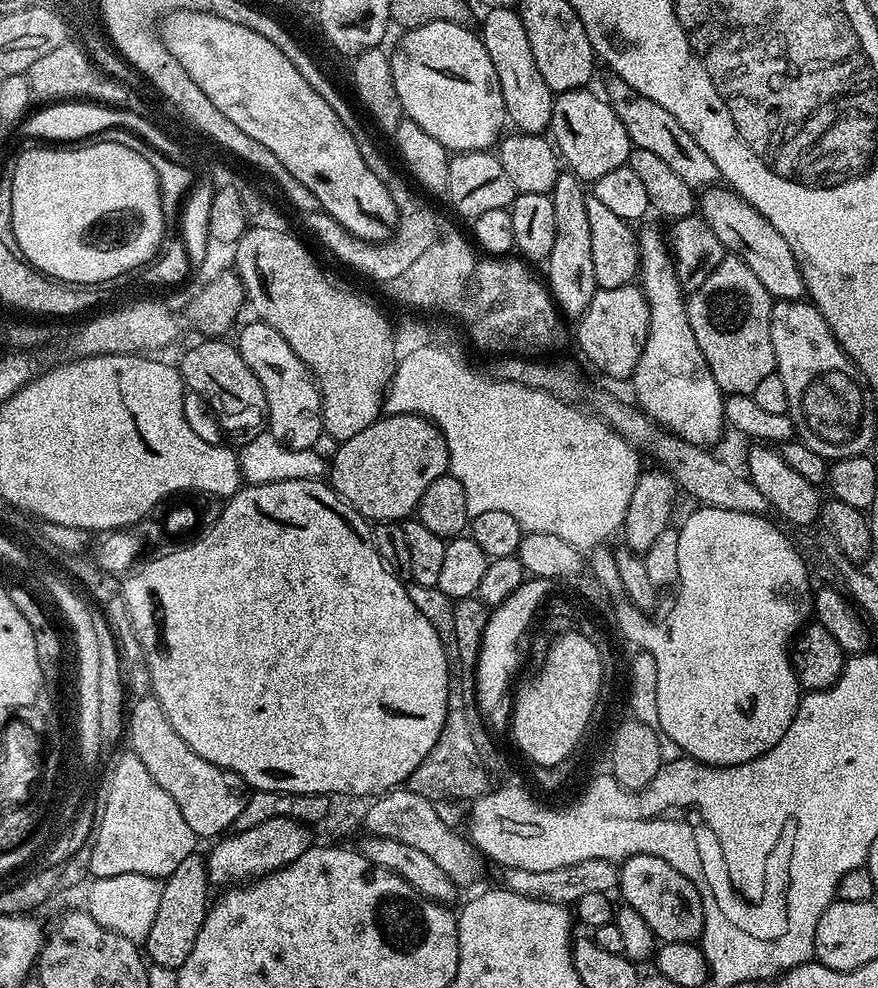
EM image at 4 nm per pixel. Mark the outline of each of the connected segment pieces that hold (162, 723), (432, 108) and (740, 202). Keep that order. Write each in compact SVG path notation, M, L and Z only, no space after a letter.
M141 696L135 703L126 716L126 740L132 743L129 744L131 751L142 758L146 770L150 770L150 778L178 802L186 826L194 830L197 838L223 837L235 825L238 814L242 814L242 806L246 806L250 795L248 784L238 774L214 766L206 762L206 758L194 754L194 750L178 738L155 696Z
M454 22L409 28L390 56L394 90L398 90L405 117L418 122L430 138L438 138L452 154L491 149L506 125L504 95L494 62L486 54L483 39L470 29Z
M712 186L701 191L698 196L698 212L704 221L718 234L718 242L733 256L737 256L754 274L758 274L758 282L766 286L766 290L776 300L799 300L805 295L804 273L796 260L794 250L790 250L790 242L770 226L750 202L746 202L737 192L727 186Z

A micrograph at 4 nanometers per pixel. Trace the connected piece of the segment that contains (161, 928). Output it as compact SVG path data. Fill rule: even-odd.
M193 854L190 858L184 859L174 869L174 874L167 876L163 885L162 898L158 902L158 914L154 914L150 934L142 942L142 948L152 964L177 969L182 966L182 962L186 962L190 950L194 950L198 930L202 930L204 920L208 917L210 885L205 857L200 854Z

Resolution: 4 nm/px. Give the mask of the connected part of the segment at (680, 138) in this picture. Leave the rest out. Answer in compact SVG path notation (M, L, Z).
M612 78L606 91L606 99L612 105L612 109L618 114L622 126L626 126L626 134L631 138L633 145L642 150L651 150L653 154L658 154L682 182L686 182L694 190L704 190L715 185L721 179L720 171L714 166L710 154L694 142L694 138L670 114L670 110L662 110L650 98L640 96L635 90L619 78Z

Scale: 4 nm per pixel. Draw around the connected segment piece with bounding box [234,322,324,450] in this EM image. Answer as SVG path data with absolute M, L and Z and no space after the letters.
M255 322L248 324L240 332L240 337L234 340L240 349L242 358L250 370L262 382L262 390L266 394L266 417L267 431L271 432L278 442L285 444L294 450L315 449L318 438L324 432L324 419L320 413L320 390L316 386L316 379L290 350L290 342L278 334L269 324Z

